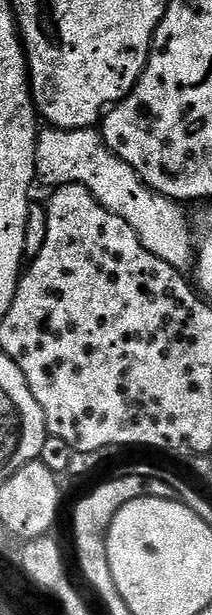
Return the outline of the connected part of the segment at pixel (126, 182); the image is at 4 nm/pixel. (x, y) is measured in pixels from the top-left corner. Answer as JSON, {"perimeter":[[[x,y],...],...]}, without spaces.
{"perimeter":[[[42,129],[35,144],[35,172],[36,181],[48,188],[76,184],[90,190],[107,212],[131,224],[147,252],[159,256],[176,270],[185,272],[188,266],[190,269],[194,265],[195,234],[191,229],[191,218],[185,215],[186,207],[151,189],[131,164],[109,150],[109,145],[96,129]]]}

